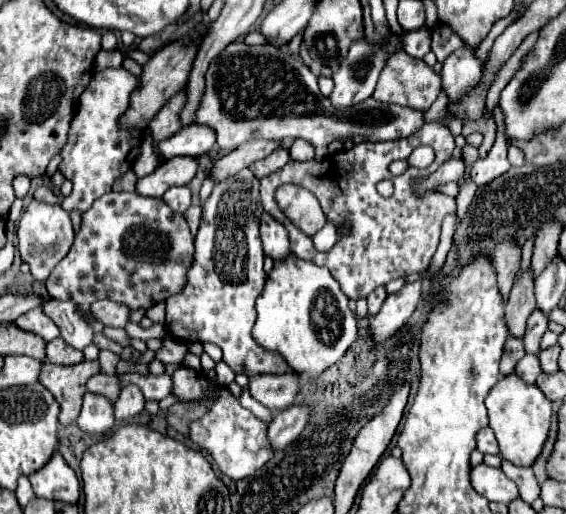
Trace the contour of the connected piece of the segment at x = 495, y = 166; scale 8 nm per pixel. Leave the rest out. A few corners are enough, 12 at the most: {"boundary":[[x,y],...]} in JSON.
{"boundary":[[494,108],[496,142],[470,170],[478,186],[508,172],[502,108]]}

